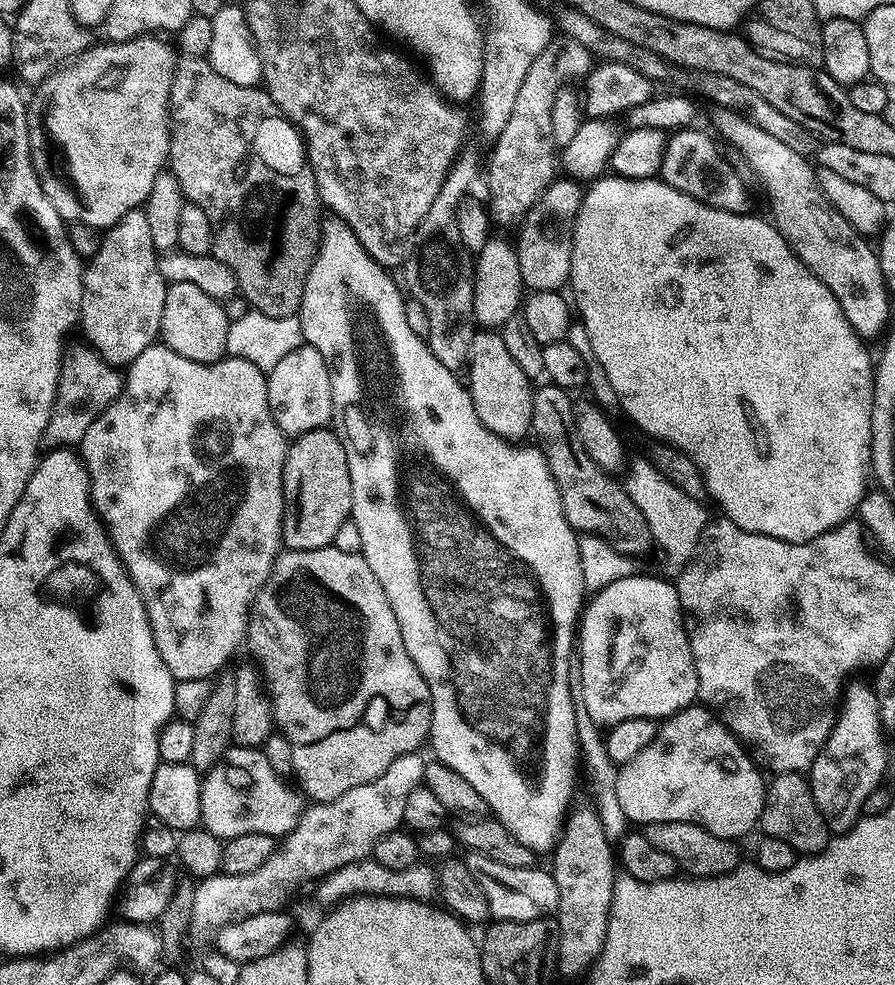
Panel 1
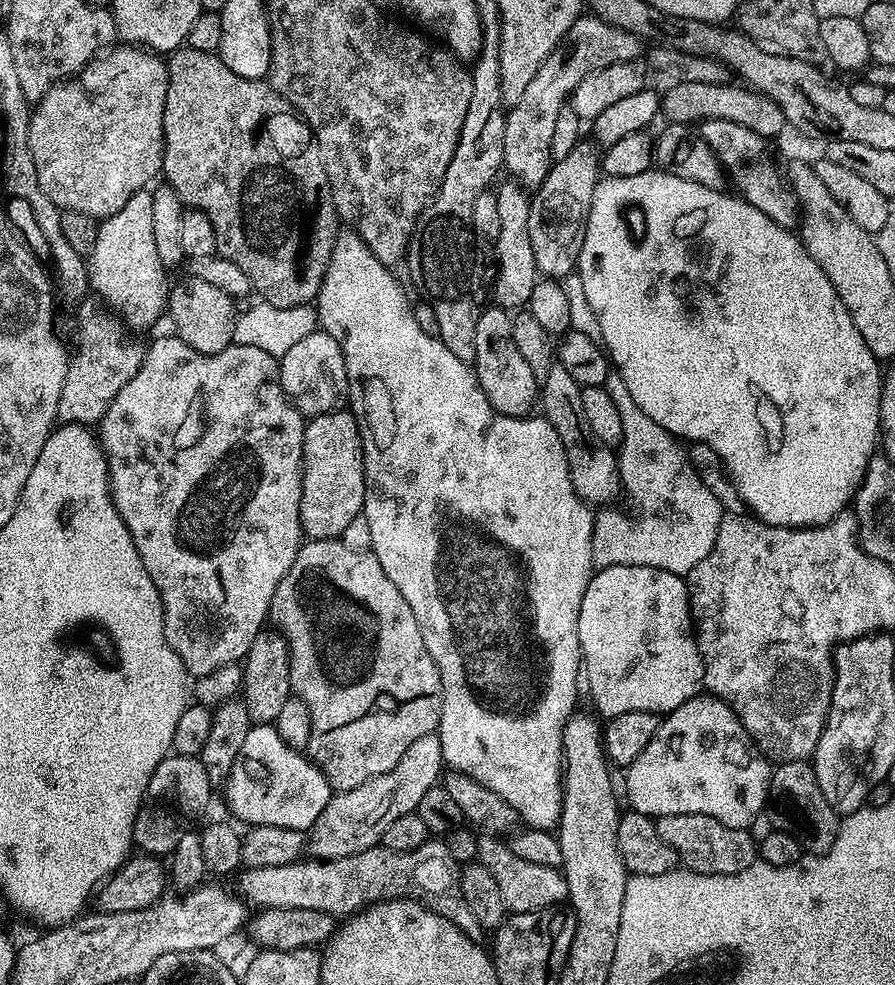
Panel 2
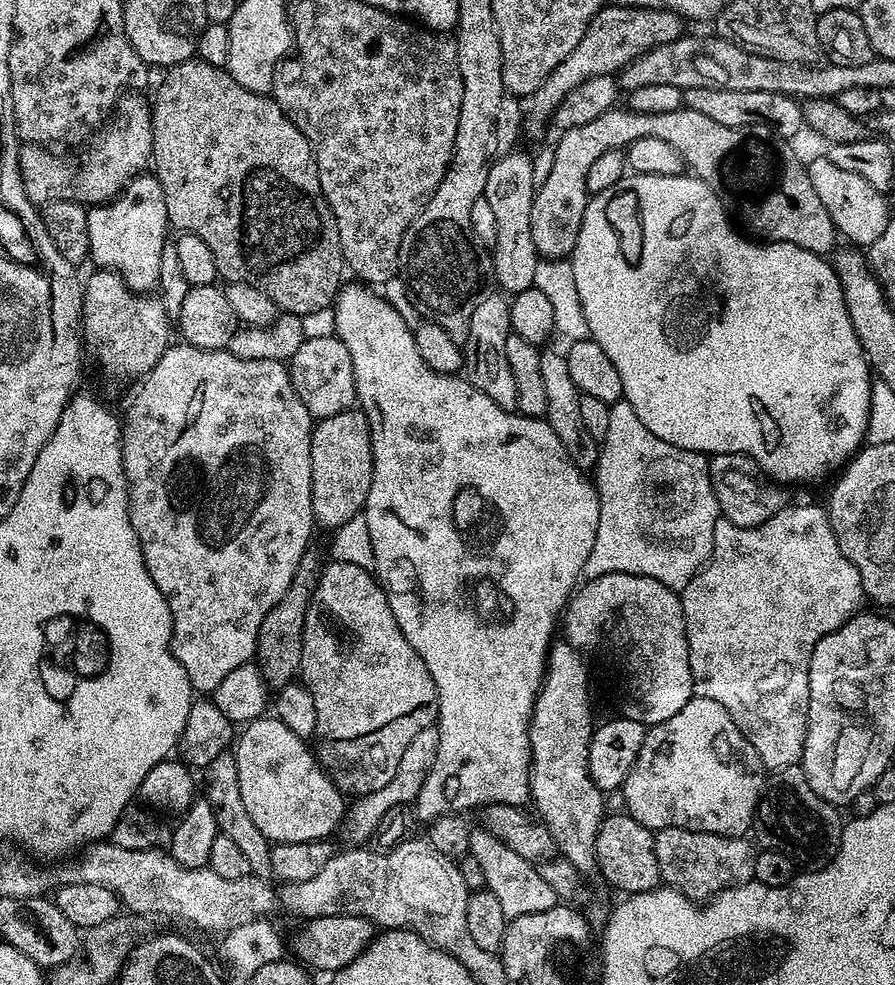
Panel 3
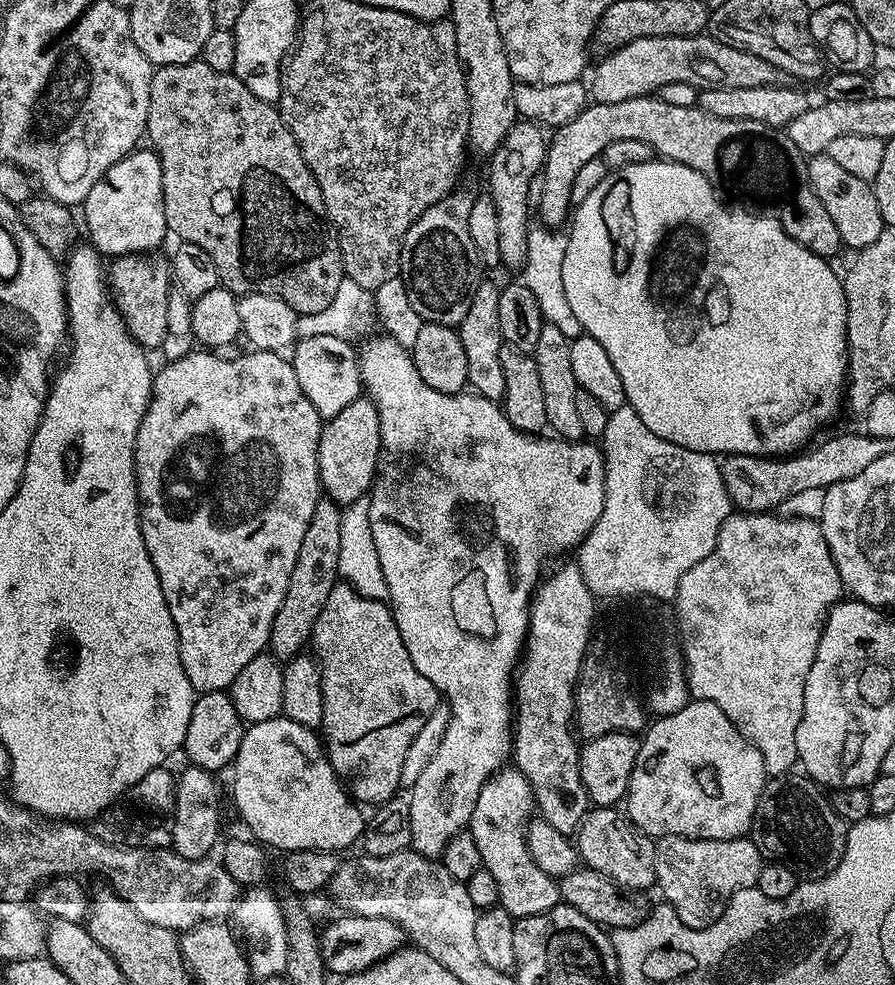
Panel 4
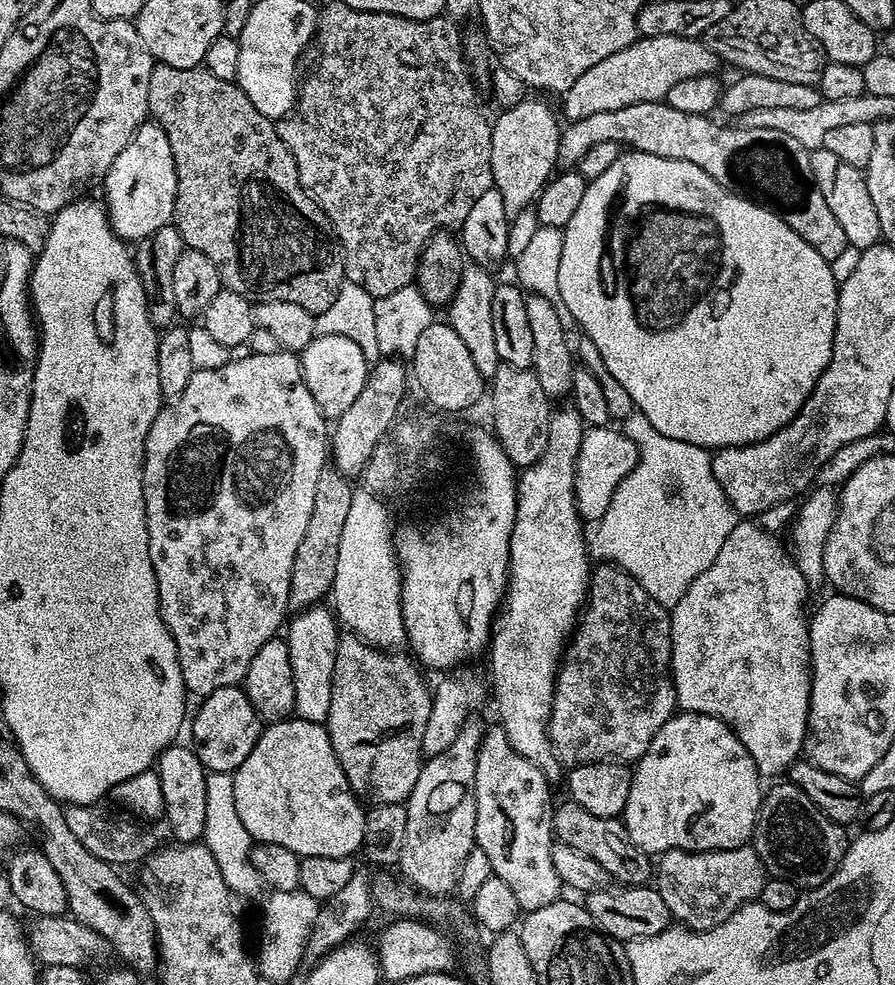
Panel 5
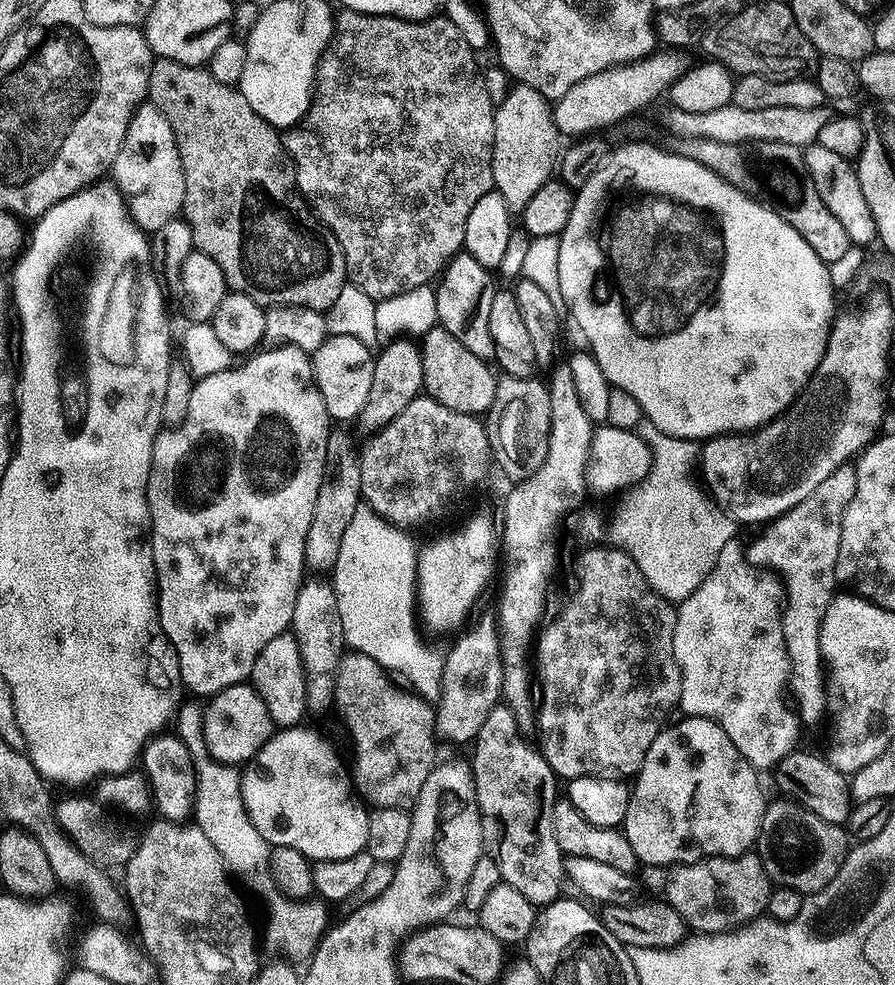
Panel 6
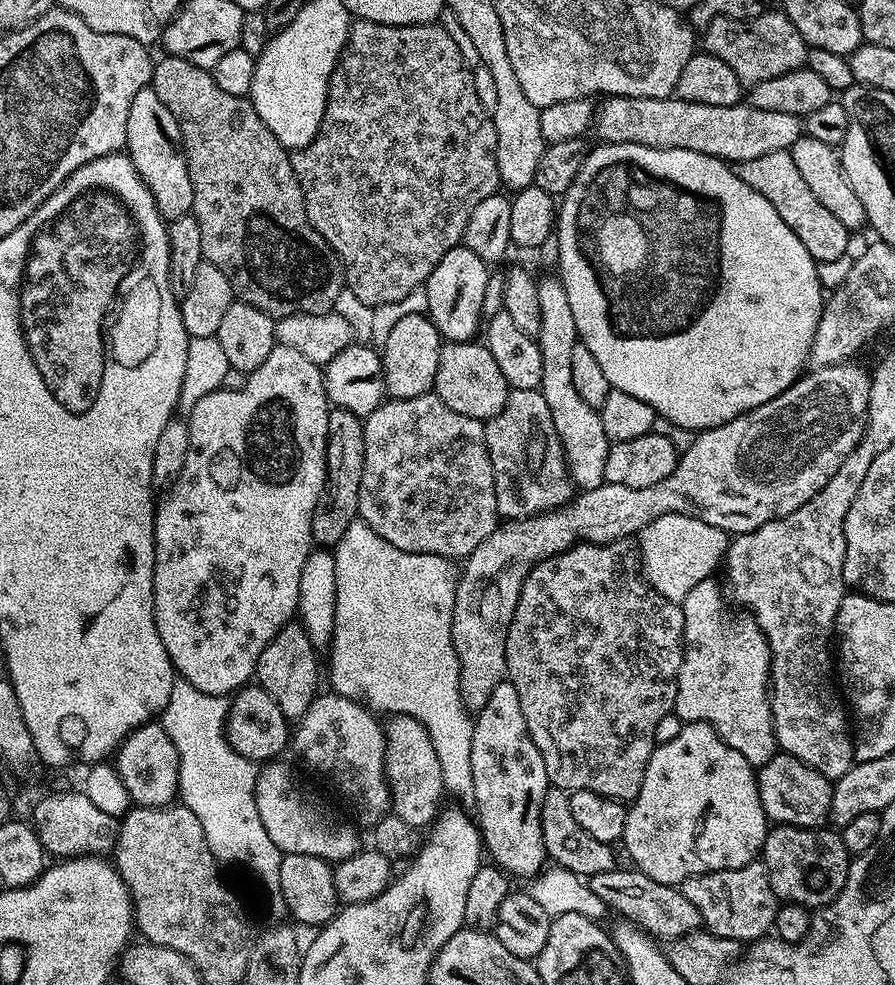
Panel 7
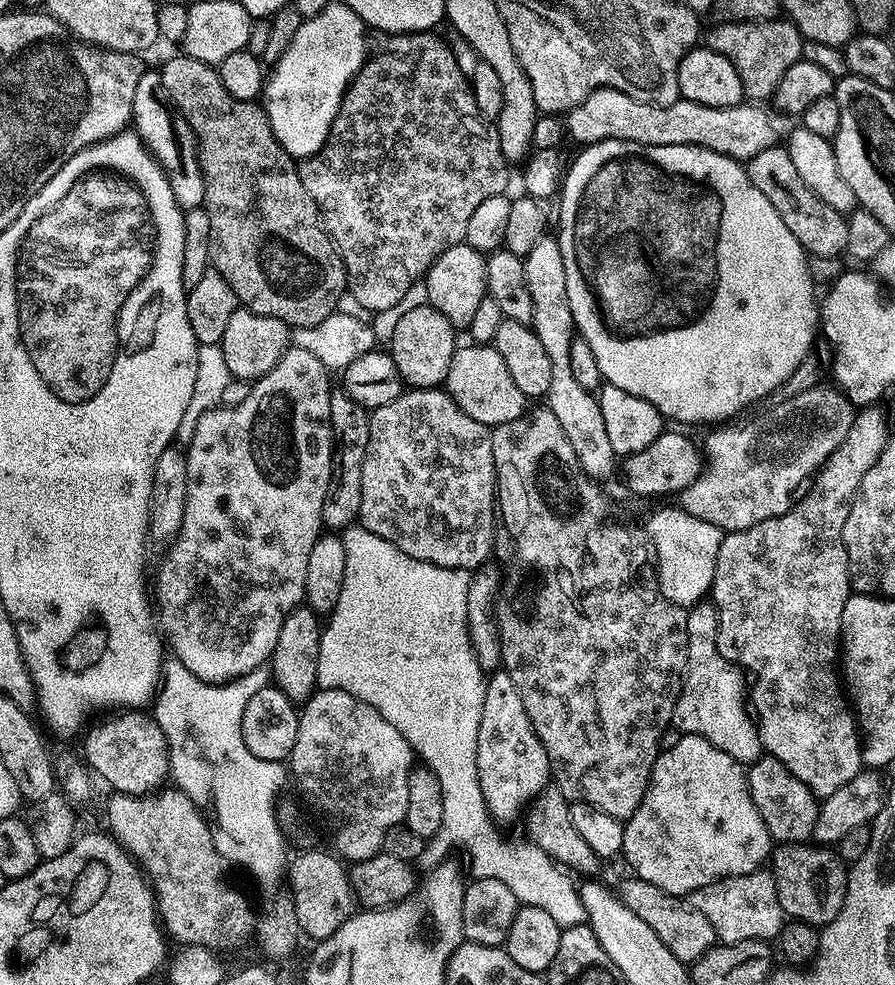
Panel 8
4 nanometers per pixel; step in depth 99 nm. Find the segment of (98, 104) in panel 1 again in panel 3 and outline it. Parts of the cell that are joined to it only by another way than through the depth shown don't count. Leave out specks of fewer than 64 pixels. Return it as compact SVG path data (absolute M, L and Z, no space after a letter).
M125 94L120 97L111 120L112 125L97 138L96 145L89 152L81 154L80 160L51 156L48 153L51 151L39 144L21 147L20 177L32 204L47 206L53 200L73 200L75 204L85 206L106 204L115 200L134 177L149 167L152 159L152 109L149 101L144 101L140 94Z

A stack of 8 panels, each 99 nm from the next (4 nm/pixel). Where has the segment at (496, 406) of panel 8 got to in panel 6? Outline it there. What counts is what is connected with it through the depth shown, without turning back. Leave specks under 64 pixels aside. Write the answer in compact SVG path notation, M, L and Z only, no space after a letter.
M439 326L429 329L422 336L419 345L422 354L423 391L432 399L442 402L442 406L450 406L450 410L458 410L471 416L487 413L488 407L494 402L498 379L493 365L478 358L478 354L470 354L470 350L466 350L466 346L458 342L458 338Z

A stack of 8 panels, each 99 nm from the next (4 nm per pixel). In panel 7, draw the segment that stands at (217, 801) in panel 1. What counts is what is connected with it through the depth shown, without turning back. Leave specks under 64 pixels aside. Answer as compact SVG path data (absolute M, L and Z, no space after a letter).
M280 762L265 763L256 778L258 818L262 818L262 826L266 826L270 842L274 842L281 853L314 854L329 862L345 860L361 851L359 834L348 824L335 824L310 797L304 796L291 770L276 763Z

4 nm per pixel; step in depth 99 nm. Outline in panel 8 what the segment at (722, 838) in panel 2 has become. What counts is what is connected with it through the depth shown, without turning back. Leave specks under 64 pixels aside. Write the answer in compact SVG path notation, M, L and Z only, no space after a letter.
M768 870L727 876L710 882L692 892L690 903L694 910L700 911L706 917L710 926L714 926L716 939L722 944L737 944L747 940L768 942L779 937L780 930L786 923L784 911L778 902L776 883Z

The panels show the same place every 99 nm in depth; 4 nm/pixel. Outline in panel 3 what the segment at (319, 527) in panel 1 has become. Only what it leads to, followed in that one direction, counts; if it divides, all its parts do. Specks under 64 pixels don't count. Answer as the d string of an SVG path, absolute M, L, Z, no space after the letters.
M359 410L334 414L325 420L316 420L310 438L310 478L312 479L312 518L328 530L350 522L350 518L361 515L372 481L372 431L368 419Z

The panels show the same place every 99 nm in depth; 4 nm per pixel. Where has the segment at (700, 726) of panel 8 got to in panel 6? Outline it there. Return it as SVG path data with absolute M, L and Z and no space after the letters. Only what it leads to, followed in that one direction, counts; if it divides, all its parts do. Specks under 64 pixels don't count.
M733 538L730 542L726 542L726 546L722 546L722 554L718 554L718 562L714 562L714 570L710 570L710 574L706 574L702 586L698 586L698 590L694 590L694 594L690 594L685 600L679 601L676 608L676 625L674 626L674 658L678 662L682 678L679 711L682 710L681 713L684 716L701 716L722 726L722 730L726 730L726 738L730 738L730 742L734 742L734 746L738 746L738 754L742 754L742 758L746 758L746 762L750 762L757 770L763 770L763 768L772 770L775 769L779 760L786 758L786 754L797 751L796 738L802 728L789 705L788 708L784 705L784 696L786 700L788 687L788 651L784 645L784 631L780 625L782 604L778 599L778 588L777 585L775 588L770 581L763 580L759 575L763 576L753 565L749 564L742 544L740 548L739 539Z

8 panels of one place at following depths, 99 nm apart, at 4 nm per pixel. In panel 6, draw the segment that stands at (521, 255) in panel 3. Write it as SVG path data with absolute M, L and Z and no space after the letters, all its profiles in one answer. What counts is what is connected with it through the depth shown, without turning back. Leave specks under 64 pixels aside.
M512 86L504 92L502 99L495 105L494 114L494 150L492 151L492 183L495 191L502 194L509 209L522 210L538 190L548 183L554 172L554 165L558 160L556 138L558 131L552 119L553 105L545 100L538 90L523 86Z

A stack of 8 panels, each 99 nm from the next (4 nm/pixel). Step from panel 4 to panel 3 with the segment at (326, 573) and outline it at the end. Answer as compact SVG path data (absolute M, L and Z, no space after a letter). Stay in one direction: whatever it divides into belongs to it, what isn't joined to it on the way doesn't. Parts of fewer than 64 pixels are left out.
M315 551L305 552L300 560L300 568L294 574L286 594L262 618L262 626L258 630L255 663L260 669L262 678L269 689L279 690L297 679L302 662L302 634L304 633L304 615L308 609L310 598L316 589L316 577L322 567L322 560L314 554Z

